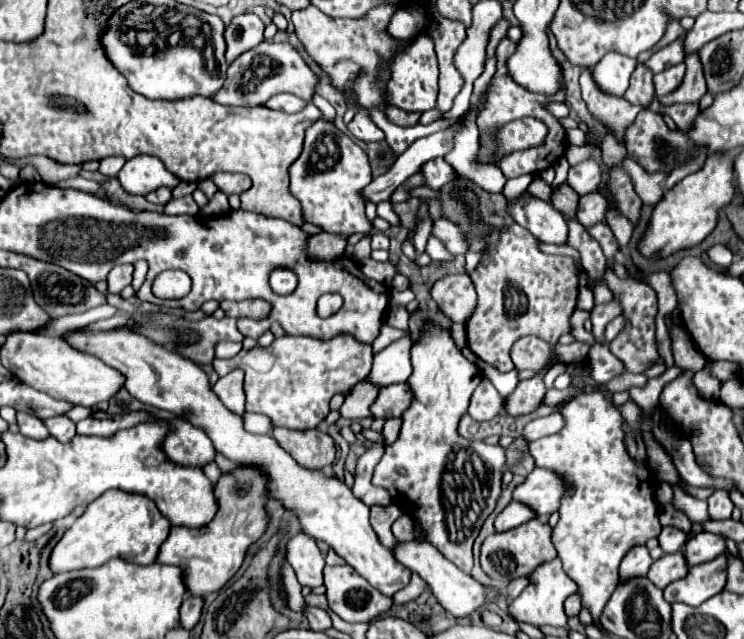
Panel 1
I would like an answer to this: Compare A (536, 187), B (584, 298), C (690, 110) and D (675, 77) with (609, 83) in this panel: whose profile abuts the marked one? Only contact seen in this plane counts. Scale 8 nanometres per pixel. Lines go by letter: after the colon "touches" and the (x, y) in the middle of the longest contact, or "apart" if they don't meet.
A: apart
B: apart
C: apart
D: apart

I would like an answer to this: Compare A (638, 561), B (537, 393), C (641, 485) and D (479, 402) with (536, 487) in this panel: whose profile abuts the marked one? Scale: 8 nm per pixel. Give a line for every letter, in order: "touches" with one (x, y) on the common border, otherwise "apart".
A: apart
B: apart
C: touches (558, 475)
D: apart

